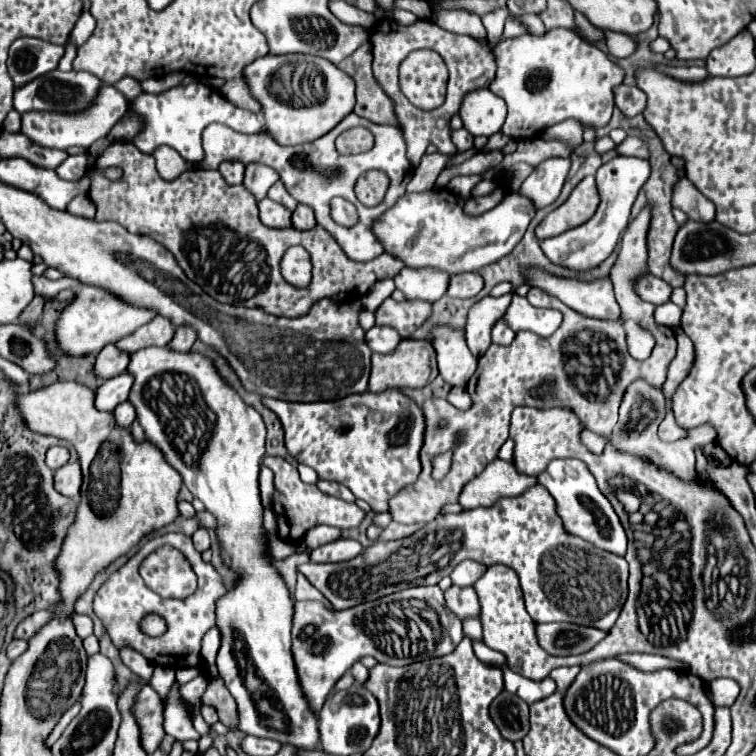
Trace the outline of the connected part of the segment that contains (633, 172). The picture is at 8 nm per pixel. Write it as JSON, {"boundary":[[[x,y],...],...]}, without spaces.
{"boundary":[[[617,156],[617,158],[611,158],[609,162],[605,162],[595,174],[597,188],[601,194],[601,204],[599,204],[595,216],[591,220],[587,220],[585,224],[573,228],[573,230],[567,230],[559,236],[543,240],[541,248],[543,248],[545,256],[553,264],[561,264],[561,266],[575,270],[575,272],[587,272],[591,268],[597,268],[603,260],[607,260],[613,254],[613,250],[617,248],[621,234],[629,224],[631,206],[637,198],[639,188],[649,178],[649,172],[651,172],[649,162],[641,160],[641,158]]]}

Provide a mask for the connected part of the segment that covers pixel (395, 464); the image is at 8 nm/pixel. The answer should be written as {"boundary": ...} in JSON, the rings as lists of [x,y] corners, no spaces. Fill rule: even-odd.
{"boundary":[[[389,388],[381,394],[365,392],[355,396],[345,396],[343,400],[331,400],[331,402],[285,402],[275,398],[261,398],[263,404],[275,412],[279,418],[283,432],[285,432],[285,448],[287,452],[299,462],[309,468],[313,468],[319,476],[319,480],[331,480],[347,486],[355,498],[365,500],[373,512],[387,512],[387,502],[393,498],[399,490],[413,484],[421,472],[421,460],[419,452],[423,448],[423,436],[425,436],[425,420],[421,408],[403,394],[401,388]],[[337,412],[345,412],[345,424],[341,424],[341,418]]]}

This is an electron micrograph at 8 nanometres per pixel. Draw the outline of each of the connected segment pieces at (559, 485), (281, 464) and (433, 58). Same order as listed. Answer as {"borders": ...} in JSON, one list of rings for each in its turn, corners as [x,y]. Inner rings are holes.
{"borders":[[[[575,458],[553,460],[545,468],[545,472],[541,472],[537,476],[537,482],[543,484],[543,488],[547,488],[547,492],[551,492],[555,506],[557,506],[555,510],[559,512],[565,532],[571,532],[571,534],[595,544],[601,550],[607,550],[617,556],[625,556],[627,536],[619,522],[619,516],[615,514],[609,500],[599,492],[593,474],[589,472],[587,466],[581,464],[581,460],[575,460]]],[[[267,456],[263,462],[274,473],[273,512],[277,518],[277,530],[279,530],[281,538],[299,540],[309,528],[313,528],[317,524],[327,524],[327,526],[335,526],[341,530],[353,528],[353,526],[359,526],[361,520],[365,518],[365,512],[357,504],[349,504],[349,502],[343,502],[339,498],[327,496],[317,486],[309,486],[309,484],[299,482],[299,474],[295,474],[297,468],[293,468],[283,458]],[[295,478],[297,478],[297,482],[295,482]]],[[[415,50],[399,66],[399,88],[407,100],[422,110],[443,104],[448,69],[433,50]]]]}

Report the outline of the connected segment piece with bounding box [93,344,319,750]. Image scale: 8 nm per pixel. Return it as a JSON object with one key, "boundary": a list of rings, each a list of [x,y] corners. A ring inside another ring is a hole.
{"boundary":[[[107,344],[97,356],[93,366],[93,374],[101,380],[131,372],[131,404],[135,404],[137,420],[145,430],[145,438],[155,444],[165,460],[183,476],[183,484],[189,492],[205,504],[205,510],[211,512],[217,520],[217,540],[221,560],[227,568],[231,568],[237,576],[231,590],[217,600],[217,628],[221,632],[221,648],[217,652],[217,670],[223,678],[227,690],[237,700],[239,708],[239,730],[253,736],[273,738],[281,744],[291,744],[305,750],[317,750],[319,730],[317,720],[311,714],[307,700],[297,682],[295,664],[291,656],[291,624],[293,624],[293,608],[295,600],[291,590],[281,576],[281,572],[273,566],[273,560],[267,552],[267,532],[263,528],[263,506],[259,498],[259,468],[261,458],[265,454],[265,424],[259,412],[247,406],[233,388],[229,388],[211,360],[199,352],[175,352],[167,346],[143,348],[131,354],[115,348],[115,344]]]}

